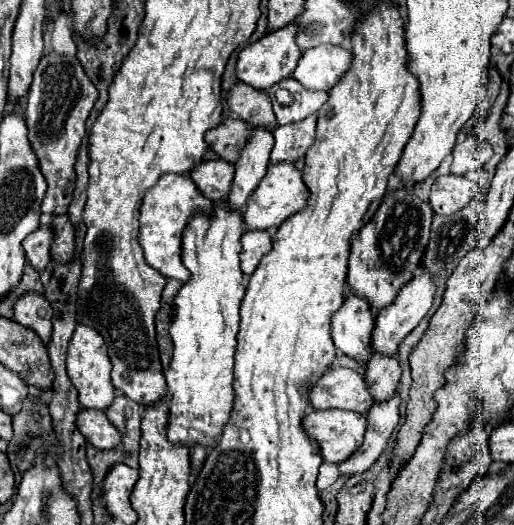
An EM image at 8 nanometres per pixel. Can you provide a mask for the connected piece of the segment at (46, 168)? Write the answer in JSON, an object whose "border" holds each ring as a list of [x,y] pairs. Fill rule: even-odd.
{"border":[[[54,52],[40,58],[40,68],[36,68],[24,118],[28,124],[28,140],[38,156],[40,170],[48,182],[46,198],[42,202],[44,214],[68,212],[74,194],[74,184],[76,184],[74,164],[78,158],[82,136],[86,134],[86,120],[96,100],[98,100],[98,90],[84,74],[84,68],[78,62],[78,58],[60,56]]]}

